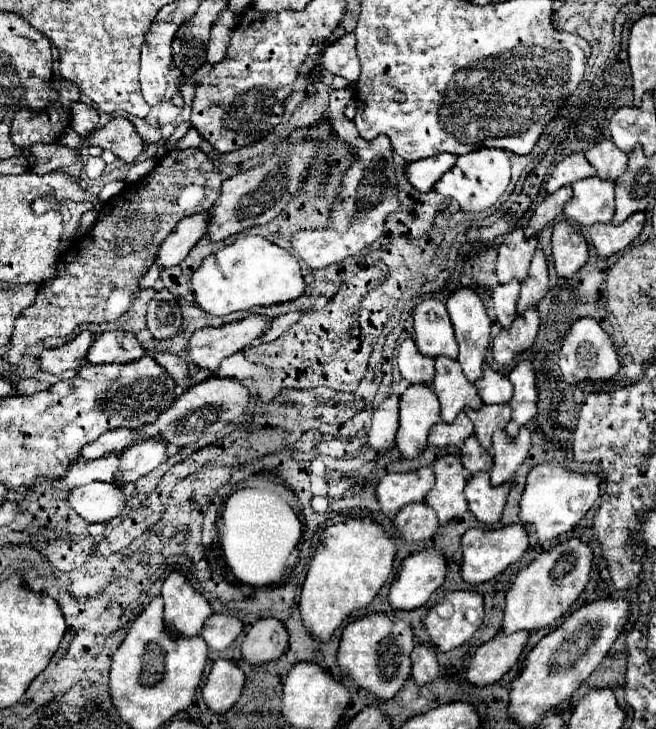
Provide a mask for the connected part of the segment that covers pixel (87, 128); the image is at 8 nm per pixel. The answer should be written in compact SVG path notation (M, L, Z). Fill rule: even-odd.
M76 102L72 106L72 128L80 136L88 136L98 126L98 110L86 102Z

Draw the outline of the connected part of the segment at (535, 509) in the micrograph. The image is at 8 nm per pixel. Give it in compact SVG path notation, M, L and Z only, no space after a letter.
M538 464L530 470L526 488L520 500L520 522L532 526L538 534L538 542L552 546L560 536L568 534L584 514L594 506L598 492L600 478L596 474L574 474L568 472L564 464Z

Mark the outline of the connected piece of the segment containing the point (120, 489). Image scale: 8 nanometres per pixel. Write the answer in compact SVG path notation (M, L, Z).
M90 482L74 488L70 494L70 506L86 522L108 522L120 516L134 498L134 486L118 486L114 482Z

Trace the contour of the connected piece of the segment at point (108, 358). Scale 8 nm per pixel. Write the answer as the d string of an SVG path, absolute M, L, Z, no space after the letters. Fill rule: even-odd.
M102 332L88 350L90 364L126 364L142 358L146 352L132 332Z

